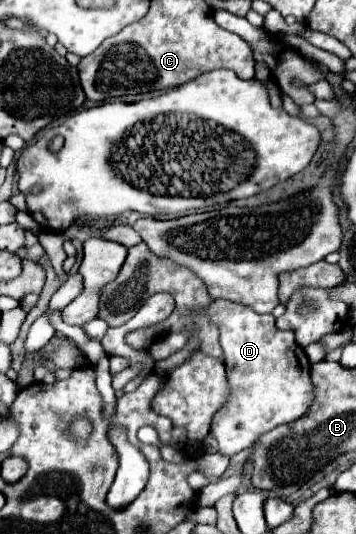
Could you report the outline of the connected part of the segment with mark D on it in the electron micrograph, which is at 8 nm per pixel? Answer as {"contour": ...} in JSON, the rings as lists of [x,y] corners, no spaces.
{"contour":[[[225,299],[213,301],[207,313],[221,331],[229,381],[229,397],[213,415],[209,433],[217,439],[219,453],[231,457],[249,449],[261,433],[303,417],[315,399],[315,385],[305,351],[297,347],[293,333],[275,327],[273,315],[259,315],[247,305]]]}

